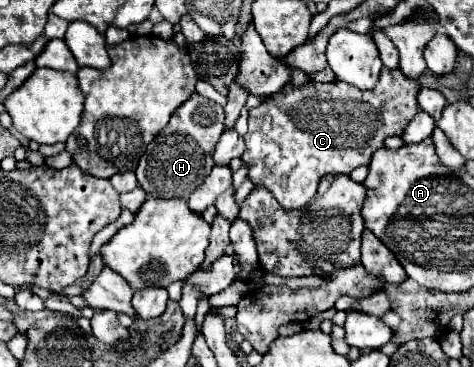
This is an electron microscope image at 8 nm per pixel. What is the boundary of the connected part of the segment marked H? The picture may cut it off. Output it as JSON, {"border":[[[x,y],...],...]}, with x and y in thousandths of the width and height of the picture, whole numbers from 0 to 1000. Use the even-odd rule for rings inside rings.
{"border":[[[409,251],[380,294],[371,294],[354,343],[329,371],[329,381],[312,392],[287,458],[291,507],[321,540],[397,545],[409,512],[422,507],[439,480],[439,469],[447,463],[451,452],[447,414],[468,360],[473,360],[468,289]]]}

